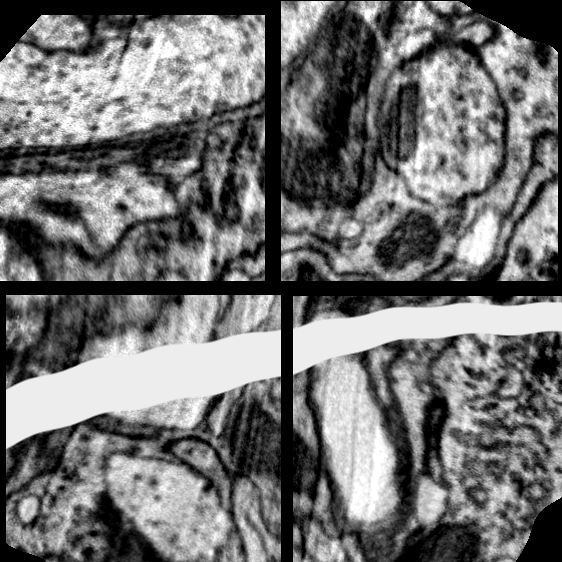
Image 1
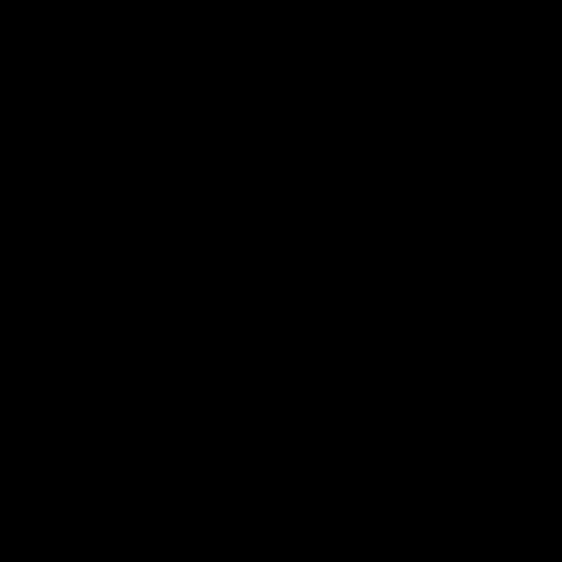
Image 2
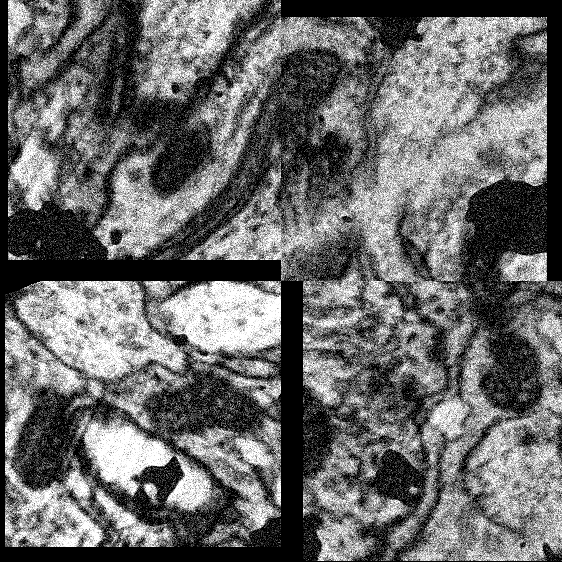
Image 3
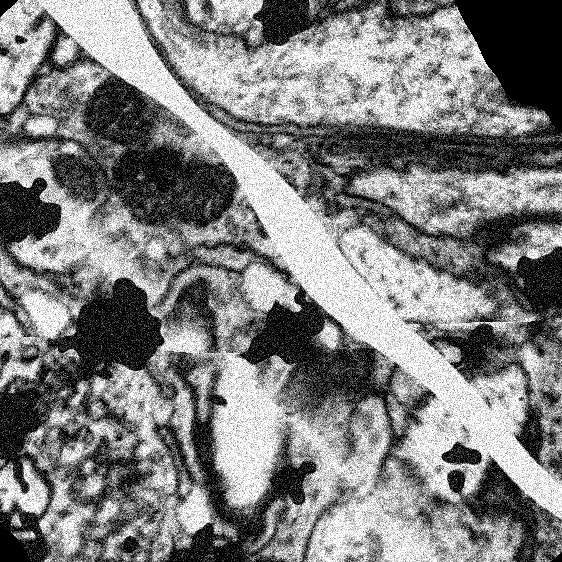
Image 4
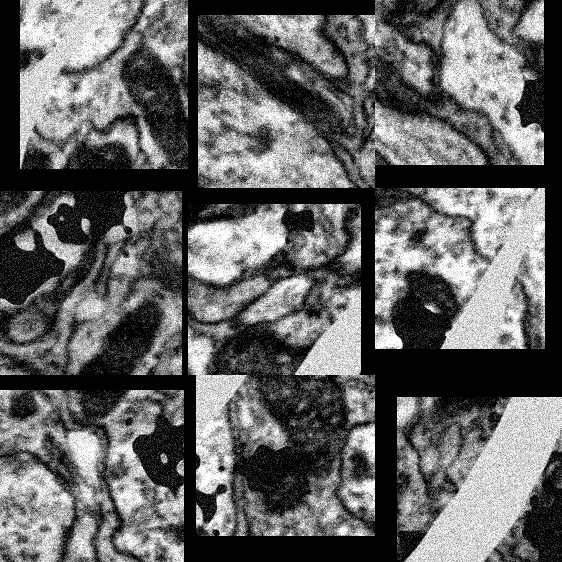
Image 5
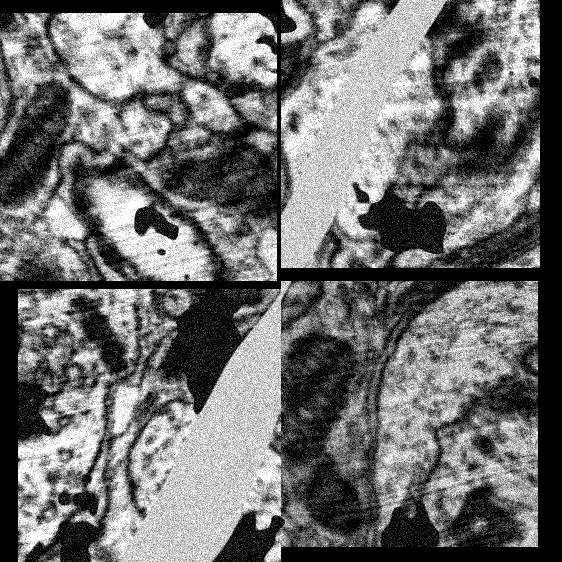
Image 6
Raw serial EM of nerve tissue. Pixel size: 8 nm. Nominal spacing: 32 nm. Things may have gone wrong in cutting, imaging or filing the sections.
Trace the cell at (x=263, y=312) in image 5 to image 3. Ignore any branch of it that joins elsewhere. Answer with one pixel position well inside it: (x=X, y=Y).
(x=85, y=308)

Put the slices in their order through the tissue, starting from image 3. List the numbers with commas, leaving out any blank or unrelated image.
3, 1, 4, 6, 5

